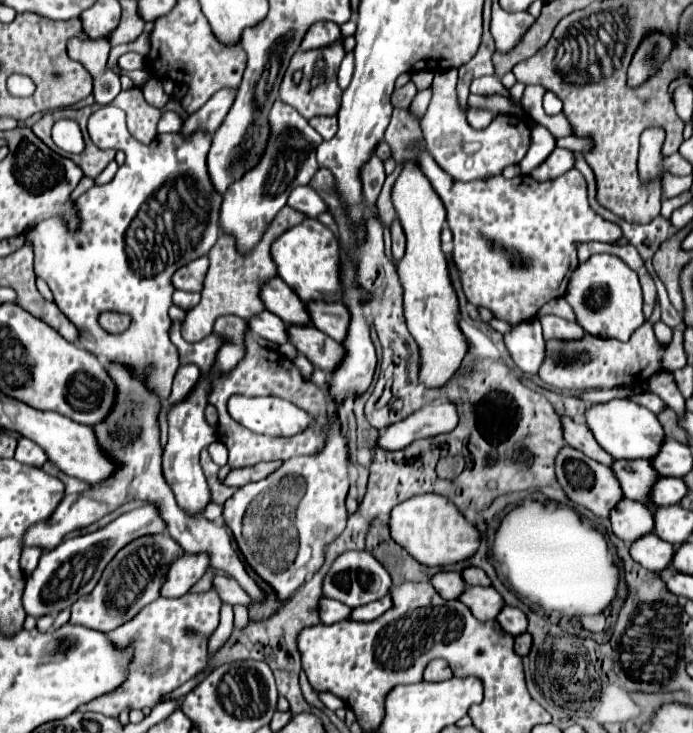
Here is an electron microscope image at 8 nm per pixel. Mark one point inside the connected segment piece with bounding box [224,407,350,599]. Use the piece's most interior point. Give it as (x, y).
(283, 523)

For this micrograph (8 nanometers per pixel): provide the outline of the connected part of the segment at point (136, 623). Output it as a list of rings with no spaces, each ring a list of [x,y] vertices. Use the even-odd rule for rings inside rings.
[[[210,589],[206,593],[186,593],[180,599],[160,597],[154,603],[146,605],[134,619],[126,621],[106,635],[110,637],[112,645],[118,645],[118,649],[134,649],[130,657],[130,669],[126,669],[126,681],[112,693],[80,705],[78,711],[98,711],[108,717],[118,717],[124,709],[132,711],[156,707],[168,693],[206,669],[206,641],[208,635],[218,627],[220,609],[222,599],[218,597],[216,589]],[[186,629],[194,629],[198,635],[188,637]]]

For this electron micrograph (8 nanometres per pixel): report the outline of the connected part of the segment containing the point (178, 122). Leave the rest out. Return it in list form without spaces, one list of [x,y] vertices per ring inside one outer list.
[[[164,111],[162,119],[158,123],[158,133],[178,133],[184,125],[184,119],[176,111]]]

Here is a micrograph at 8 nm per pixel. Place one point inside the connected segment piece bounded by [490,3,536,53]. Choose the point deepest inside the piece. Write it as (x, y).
(507, 29)

